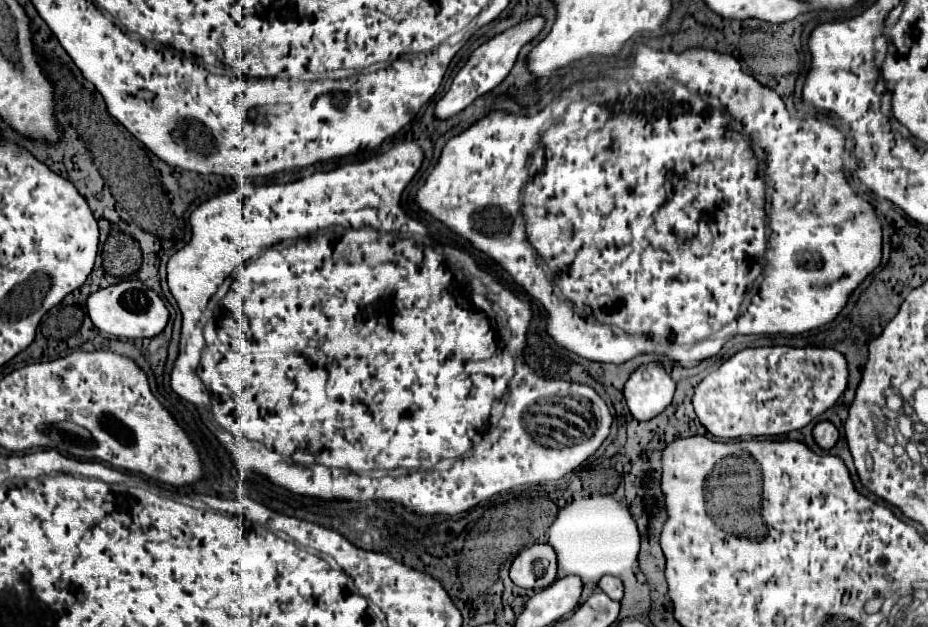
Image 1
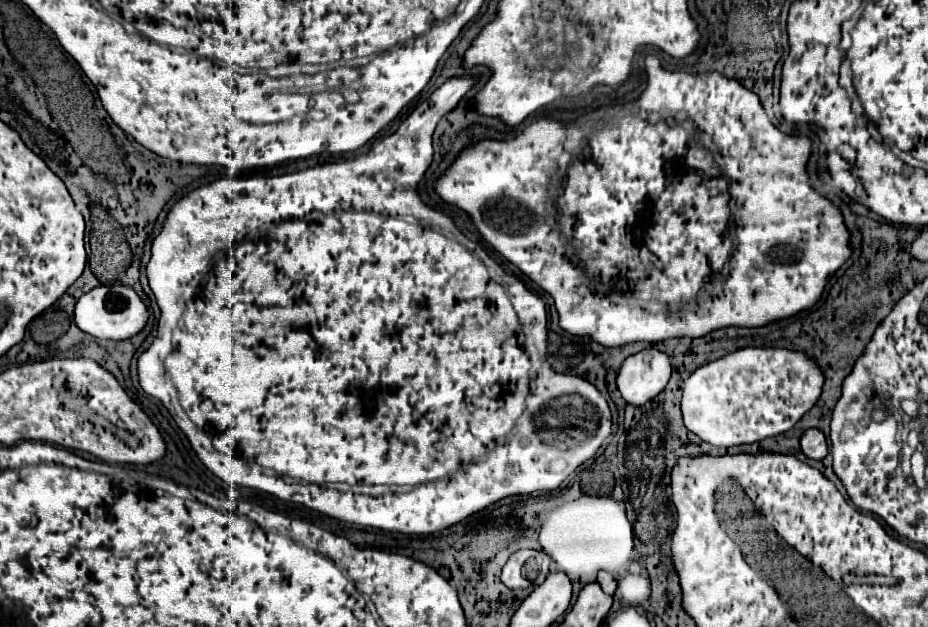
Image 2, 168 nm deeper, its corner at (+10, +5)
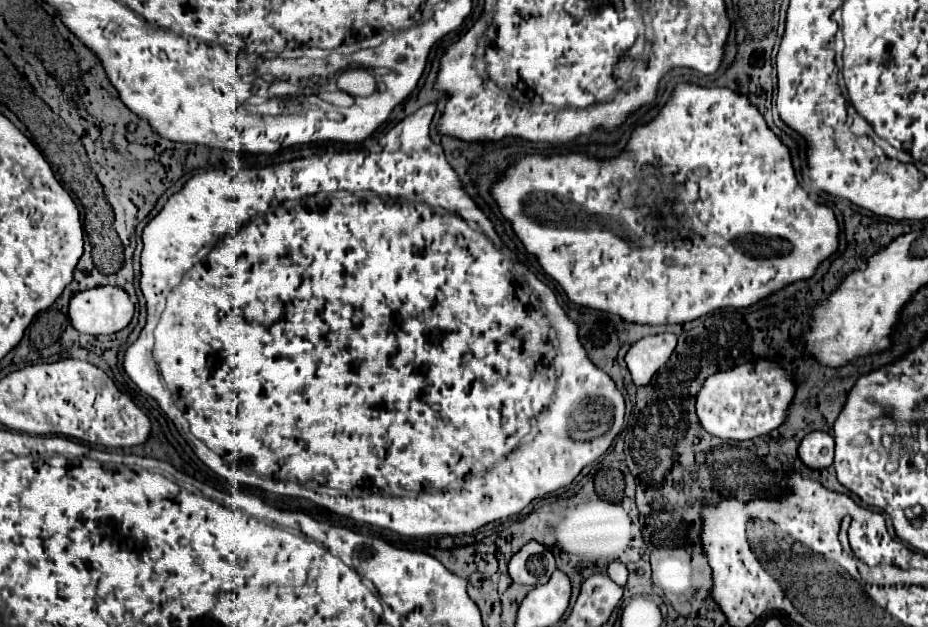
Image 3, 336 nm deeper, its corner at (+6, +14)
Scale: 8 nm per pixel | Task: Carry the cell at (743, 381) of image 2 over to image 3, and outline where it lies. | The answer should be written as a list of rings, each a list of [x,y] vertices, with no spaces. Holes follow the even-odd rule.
[[[759,357],[759,361],[751,361],[751,365],[737,365],[707,377],[697,393],[695,411],[703,429],[719,439],[755,439],[783,425],[795,389],[793,373],[785,369],[783,363]]]

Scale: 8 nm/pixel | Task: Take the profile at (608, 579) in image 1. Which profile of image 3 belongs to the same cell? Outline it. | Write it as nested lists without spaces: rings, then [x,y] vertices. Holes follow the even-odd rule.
[[[609,563],[609,567],[607,567],[607,575],[617,583],[617,585],[625,585],[625,581],[627,581],[627,567],[623,565],[623,563]]]

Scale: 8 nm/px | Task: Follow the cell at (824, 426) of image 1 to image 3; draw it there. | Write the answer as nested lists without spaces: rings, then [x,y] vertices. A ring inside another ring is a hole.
[[[811,431],[799,445],[799,457],[805,465],[821,469],[833,463],[833,437],[823,431]]]

